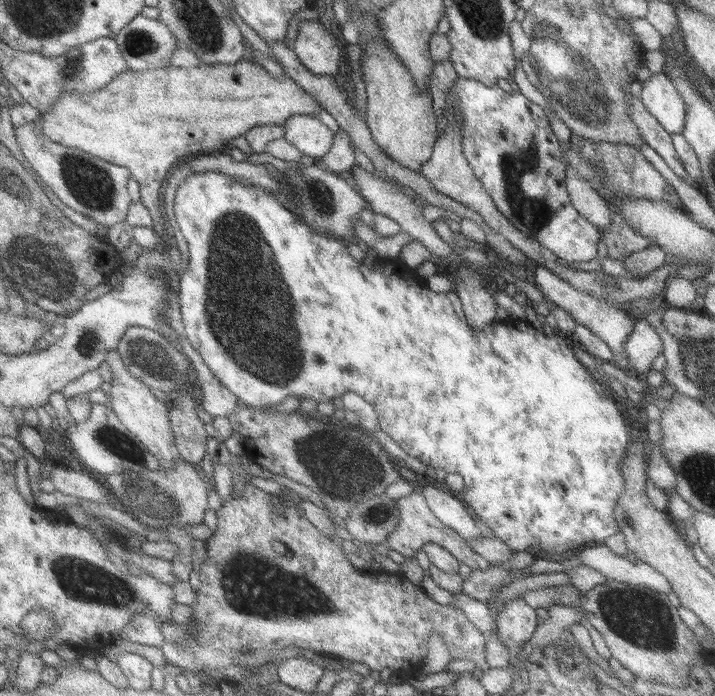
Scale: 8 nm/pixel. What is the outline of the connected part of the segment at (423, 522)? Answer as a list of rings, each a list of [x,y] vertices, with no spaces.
[[[413,490],[413,493],[397,499],[395,504],[397,504],[397,512],[399,512],[399,521],[397,521],[397,527],[393,527],[393,530],[389,531],[389,534],[385,537],[384,544],[387,549],[395,550],[395,552],[398,552],[403,557],[415,557],[421,552],[422,546],[425,543],[431,543],[446,550],[451,556],[457,559],[457,562],[465,564],[470,570],[487,570],[489,568],[490,564],[486,560],[483,560],[479,554],[475,554],[473,550],[470,550],[465,539],[457,536],[447,526],[443,526],[431,514],[422,497],[422,493]]]

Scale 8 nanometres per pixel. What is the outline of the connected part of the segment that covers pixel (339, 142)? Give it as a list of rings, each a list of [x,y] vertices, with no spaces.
[[[339,129],[331,151],[320,160],[314,161],[315,165],[337,175],[341,172],[351,172],[357,166],[357,158],[355,158],[355,152],[353,152],[351,145],[354,144],[352,144],[349,134],[345,130]]]

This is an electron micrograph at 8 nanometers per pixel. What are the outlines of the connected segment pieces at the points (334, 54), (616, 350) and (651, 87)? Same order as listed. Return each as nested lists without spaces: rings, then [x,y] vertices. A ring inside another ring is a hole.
[[[303,21],[292,48],[301,63],[316,75],[337,75],[341,64],[341,44],[337,35],[321,21]]]
[[[535,266],[529,272],[529,279],[533,282],[535,288],[539,289],[539,292],[543,295],[543,299],[547,303],[553,303],[559,308],[562,308],[571,316],[576,324],[580,324],[588,328],[593,334],[596,334],[609,347],[611,351],[610,362],[613,366],[626,372],[627,365],[629,364],[627,364],[627,358],[625,358],[625,339],[631,333],[635,320],[629,314],[625,313],[623,309],[615,306],[615,304],[611,305],[607,301],[599,300],[594,296],[585,294],[583,291],[575,290],[565,280],[558,278],[545,267]]]
[[[651,73],[642,83],[639,100],[643,108],[670,135],[680,134],[685,123],[685,104],[671,80],[661,73]]]

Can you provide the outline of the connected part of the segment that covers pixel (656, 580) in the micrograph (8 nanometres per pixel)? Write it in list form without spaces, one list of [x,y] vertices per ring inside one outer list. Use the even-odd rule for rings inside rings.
[[[601,543],[585,546],[567,557],[577,558],[581,566],[599,572],[609,581],[641,585],[657,593],[671,594],[669,582],[659,572],[643,562],[630,562],[626,556],[617,556]]]

